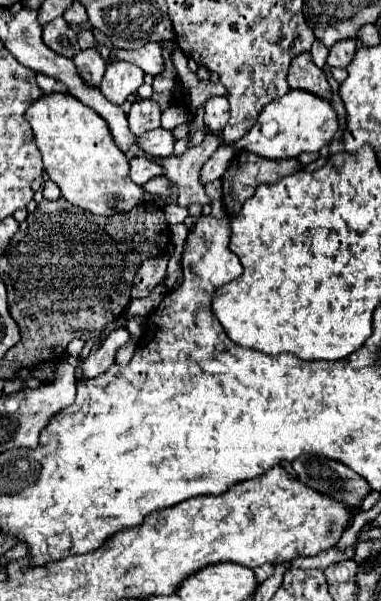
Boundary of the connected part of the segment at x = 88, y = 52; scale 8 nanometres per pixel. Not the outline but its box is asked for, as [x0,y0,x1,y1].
[73,47,107,85]

